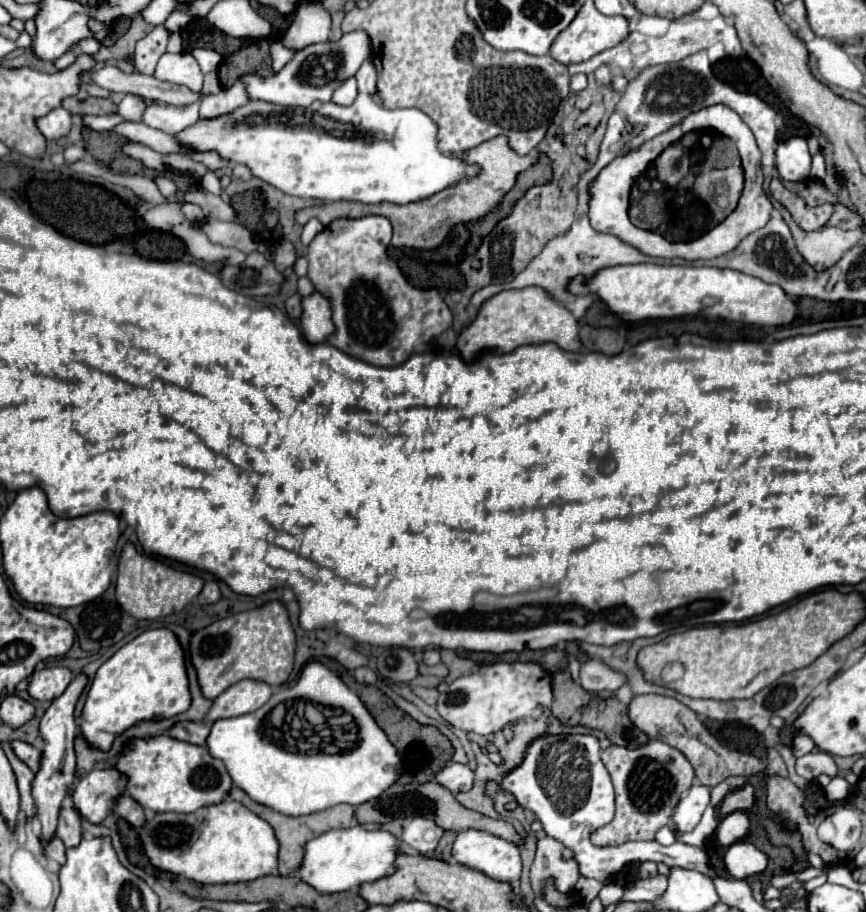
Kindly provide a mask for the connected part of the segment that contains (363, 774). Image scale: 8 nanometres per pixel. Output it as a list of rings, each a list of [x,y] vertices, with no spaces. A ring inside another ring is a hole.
[[[319,661],[307,663],[299,677],[299,683],[275,693],[261,709],[247,715],[215,721],[207,739],[207,747],[213,757],[225,763],[233,783],[241,787],[253,801],[291,817],[319,813],[339,803],[357,807],[361,803],[367,803],[369,799],[377,799],[403,775],[403,755],[379,729],[361,699]],[[289,699],[307,699],[311,703],[337,707],[351,713],[355,723],[359,723],[359,745],[351,753],[337,755],[301,755],[289,753],[283,747],[275,745],[267,735],[261,733],[261,721],[273,711],[275,705]]]

